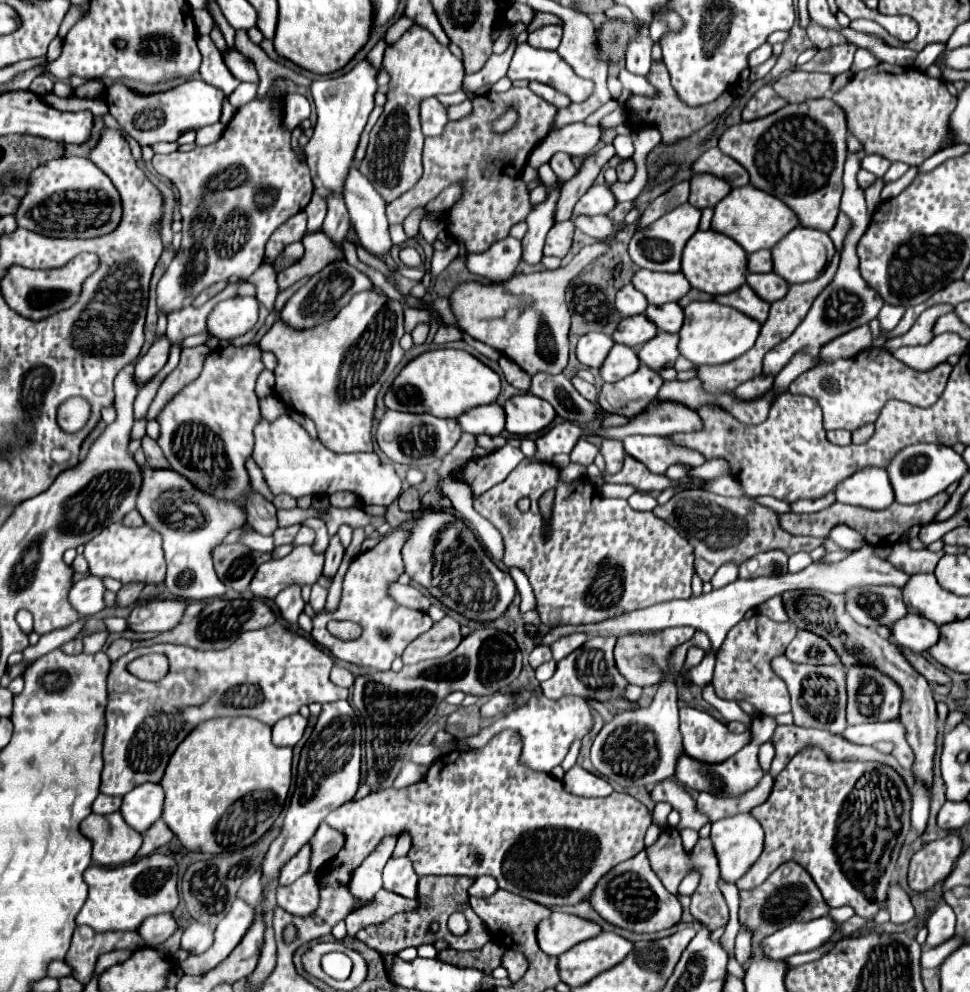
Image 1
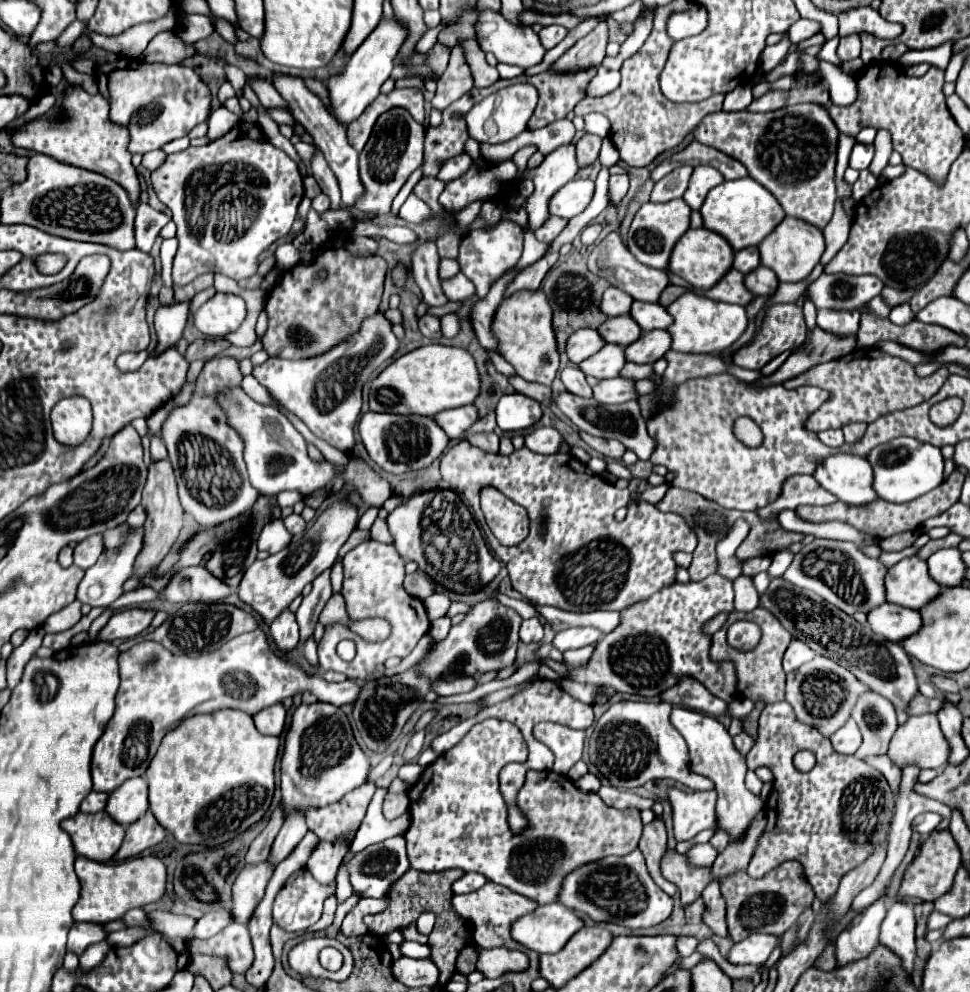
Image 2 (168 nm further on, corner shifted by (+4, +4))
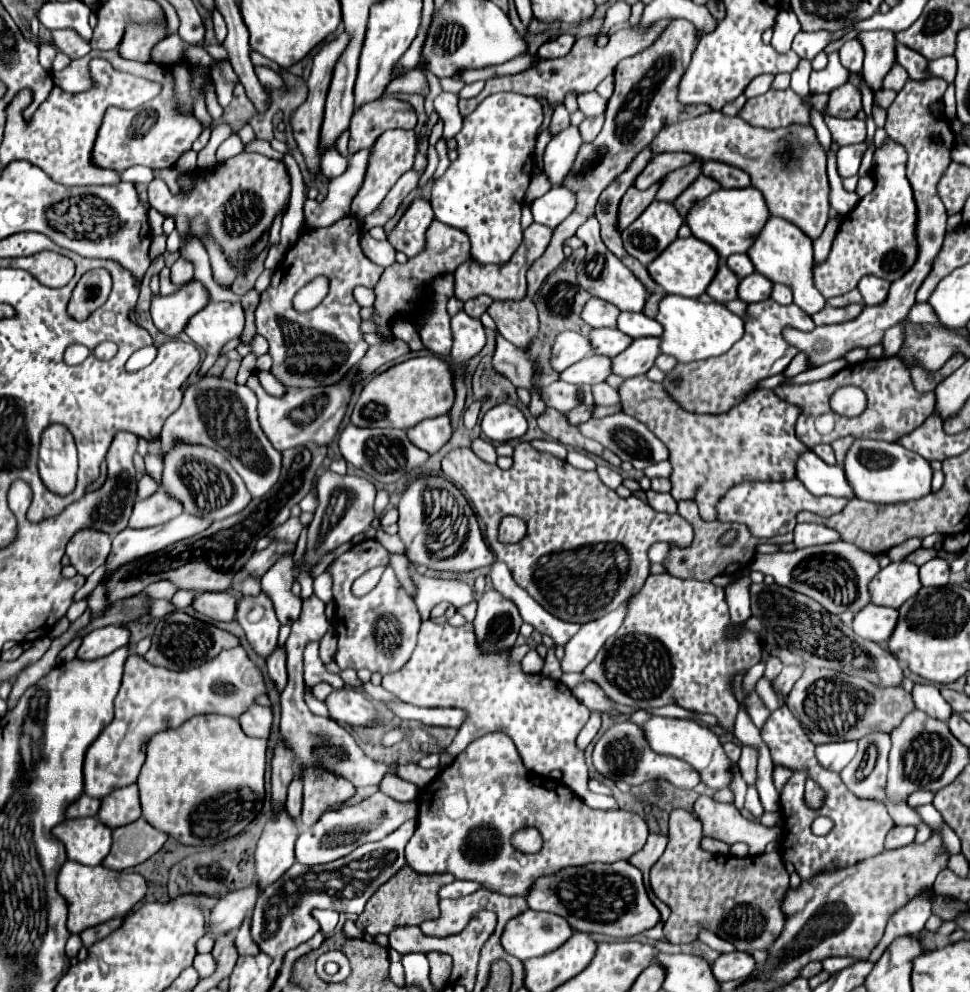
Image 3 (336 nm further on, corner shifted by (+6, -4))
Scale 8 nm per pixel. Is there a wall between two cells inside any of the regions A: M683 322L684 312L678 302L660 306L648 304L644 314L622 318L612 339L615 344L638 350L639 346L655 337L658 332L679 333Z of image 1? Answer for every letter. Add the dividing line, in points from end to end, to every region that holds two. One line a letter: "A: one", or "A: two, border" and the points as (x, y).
A: two, border (642, 314), (652, 322), (659, 331)

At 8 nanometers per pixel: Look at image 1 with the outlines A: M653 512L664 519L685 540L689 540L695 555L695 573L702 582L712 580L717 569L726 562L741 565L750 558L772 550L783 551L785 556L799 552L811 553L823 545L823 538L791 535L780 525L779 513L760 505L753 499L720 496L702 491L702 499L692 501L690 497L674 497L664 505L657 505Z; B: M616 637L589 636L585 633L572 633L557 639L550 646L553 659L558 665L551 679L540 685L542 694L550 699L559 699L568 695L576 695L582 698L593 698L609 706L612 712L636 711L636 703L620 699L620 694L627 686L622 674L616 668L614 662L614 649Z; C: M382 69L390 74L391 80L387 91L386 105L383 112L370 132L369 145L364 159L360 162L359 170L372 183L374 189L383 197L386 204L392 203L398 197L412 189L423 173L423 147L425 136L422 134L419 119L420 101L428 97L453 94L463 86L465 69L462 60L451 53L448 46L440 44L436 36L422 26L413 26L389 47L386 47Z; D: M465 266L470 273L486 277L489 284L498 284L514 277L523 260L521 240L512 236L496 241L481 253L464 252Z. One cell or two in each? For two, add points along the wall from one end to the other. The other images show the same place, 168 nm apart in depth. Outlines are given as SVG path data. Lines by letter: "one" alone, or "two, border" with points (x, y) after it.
A: one
B: two, border (589, 636), (581, 645), (557, 661)
C: one
D: one

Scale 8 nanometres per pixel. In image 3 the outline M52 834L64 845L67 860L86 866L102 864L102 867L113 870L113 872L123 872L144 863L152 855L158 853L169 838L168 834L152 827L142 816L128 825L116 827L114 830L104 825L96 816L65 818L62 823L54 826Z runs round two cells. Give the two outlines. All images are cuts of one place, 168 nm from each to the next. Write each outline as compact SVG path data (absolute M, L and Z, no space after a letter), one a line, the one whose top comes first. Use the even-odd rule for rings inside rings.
M96 816L65 818L55 825L52 834L66 849L67 860L80 865L101 865L112 846L112 831Z
M140 816L136 821L112 831L113 843L101 863L102 867L113 872L123 872L140 865L158 853L168 838L168 834L158 831Z

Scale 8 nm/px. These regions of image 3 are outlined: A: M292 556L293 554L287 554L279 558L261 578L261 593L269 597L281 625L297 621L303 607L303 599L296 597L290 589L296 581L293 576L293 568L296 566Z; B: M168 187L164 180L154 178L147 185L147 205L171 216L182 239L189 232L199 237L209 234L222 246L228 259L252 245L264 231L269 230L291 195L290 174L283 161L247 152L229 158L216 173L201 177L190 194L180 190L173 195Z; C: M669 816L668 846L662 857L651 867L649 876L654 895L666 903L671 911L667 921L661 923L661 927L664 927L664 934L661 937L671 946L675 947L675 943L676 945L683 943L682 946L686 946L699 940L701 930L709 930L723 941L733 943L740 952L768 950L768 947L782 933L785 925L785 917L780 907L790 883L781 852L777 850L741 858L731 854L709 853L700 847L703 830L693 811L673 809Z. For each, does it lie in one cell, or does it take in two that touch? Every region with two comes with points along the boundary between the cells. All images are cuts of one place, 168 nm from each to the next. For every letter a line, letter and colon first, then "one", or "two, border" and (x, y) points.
A: one
B: one
C: one

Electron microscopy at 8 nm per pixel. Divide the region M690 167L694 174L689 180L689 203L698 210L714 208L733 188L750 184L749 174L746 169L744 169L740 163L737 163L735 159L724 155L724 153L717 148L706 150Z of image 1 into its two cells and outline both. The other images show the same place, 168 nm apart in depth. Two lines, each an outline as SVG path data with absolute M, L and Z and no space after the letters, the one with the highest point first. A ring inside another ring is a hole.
M717 148L706 150L690 167L692 173L710 173L727 181L732 188L750 184L746 169Z
M695 173L690 181L689 203L698 210L714 208L733 188L710 173Z

